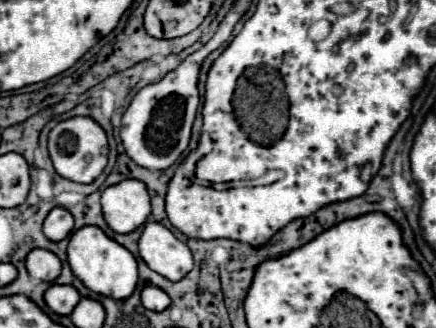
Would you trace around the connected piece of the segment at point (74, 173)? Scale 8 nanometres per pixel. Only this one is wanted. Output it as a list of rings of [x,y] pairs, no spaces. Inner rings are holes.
[[[75,116],[59,122],[49,132],[49,156],[57,170],[67,180],[73,182],[93,182],[107,164],[107,136],[105,130],[91,116]]]

